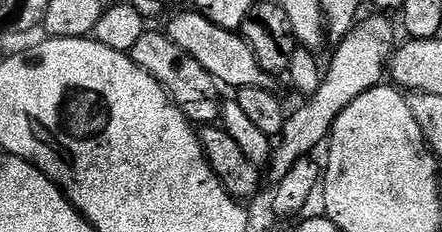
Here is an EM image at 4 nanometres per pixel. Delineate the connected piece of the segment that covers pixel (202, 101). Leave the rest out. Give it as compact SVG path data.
M146 29L143 37L135 41L131 58L135 65L139 65L151 77L155 77L157 84L169 94L171 100L185 115L186 119L194 125L213 125L220 120L223 99L217 96L219 84L195 57L183 53L169 40L168 34L164 30L153 31Z

